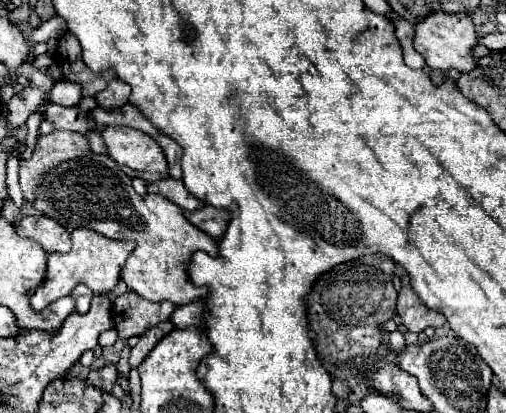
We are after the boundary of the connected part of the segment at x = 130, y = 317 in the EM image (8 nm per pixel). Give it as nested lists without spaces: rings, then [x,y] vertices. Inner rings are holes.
[[[128,292],[114,300],[114,326],[122,340],[142,336],[146,330],[168,320],[174,308],[172,302],[148,302],[136,292]]]

